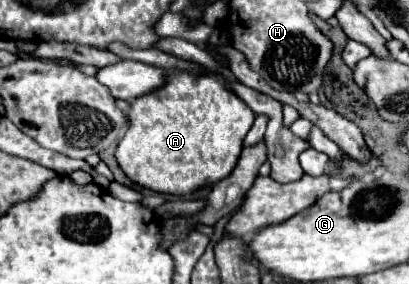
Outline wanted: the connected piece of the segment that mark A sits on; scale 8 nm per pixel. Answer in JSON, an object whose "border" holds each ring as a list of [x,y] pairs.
{"border":[[[169,72],[167,84],[161,90],[139,96],[133,102],[129,112],[129,128],[119,142],[115,156],[121,170],[137,186],[161,194],[187,196],[203,186],[217,184],[231,174],[243,150],[243,138],[249,132],[253,120],[255,114],[249,110],[249,106],[241,102],[217,74],[193,76],[183,72]]]}

